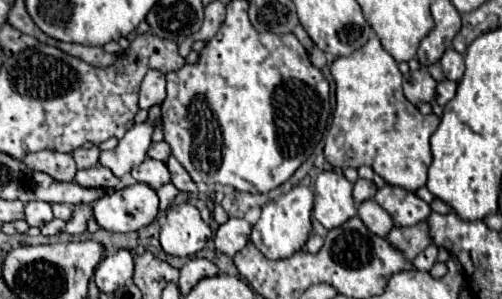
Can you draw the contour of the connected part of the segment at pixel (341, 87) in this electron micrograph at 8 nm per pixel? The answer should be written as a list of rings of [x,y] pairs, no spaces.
[[[370,39],[362,49],[332,63],[336,81],[334,121],[326,137],[326,161],[338,169],[370,167],[388,185],[416,193],[426,185],[426,171],[432,161],[430,135],[436,131],[440,117],[422,115],[402,93],[402,73],[394,57],[382,47],[380,39]]]

